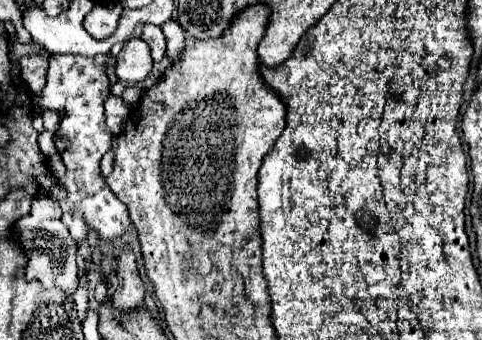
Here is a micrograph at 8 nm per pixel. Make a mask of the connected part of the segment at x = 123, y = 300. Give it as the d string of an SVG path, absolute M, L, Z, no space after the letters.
M126 248L120 254L120 264L118 264L116 276L118 276L120 286L112 296L112 306L122 312L132 312L140 306L144 306L144 286L138 276L136 260L134 260L134 254L130 248Z

